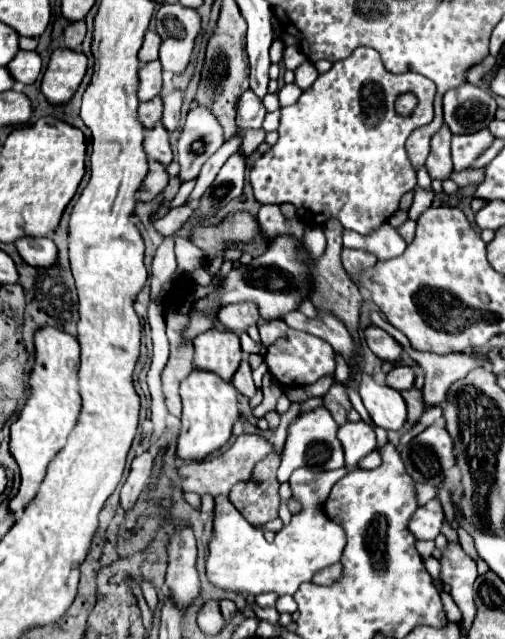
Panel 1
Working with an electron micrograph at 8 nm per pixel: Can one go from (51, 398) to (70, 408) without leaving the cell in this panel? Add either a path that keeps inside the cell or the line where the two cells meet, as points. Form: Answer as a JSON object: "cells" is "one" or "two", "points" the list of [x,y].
{"cells":"one","points":[[58,411]]}

